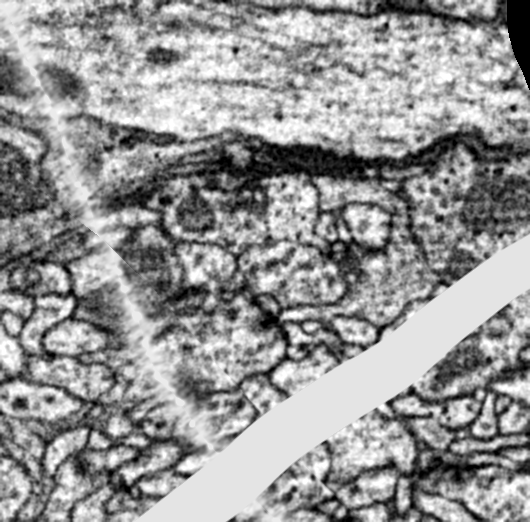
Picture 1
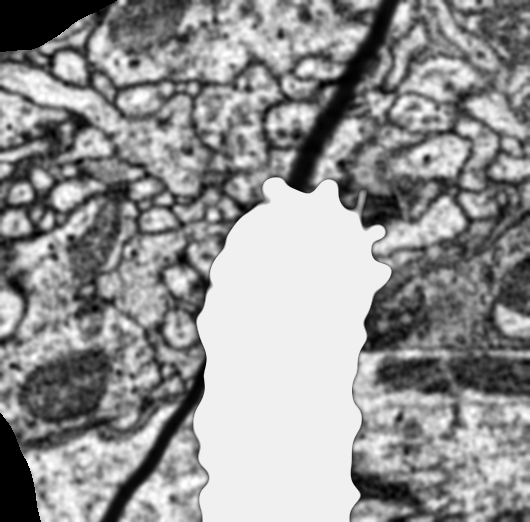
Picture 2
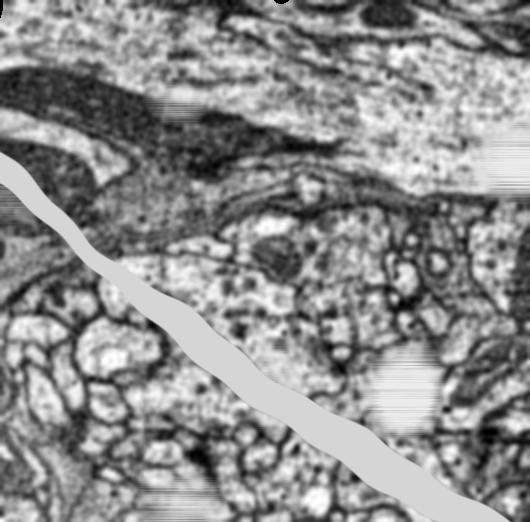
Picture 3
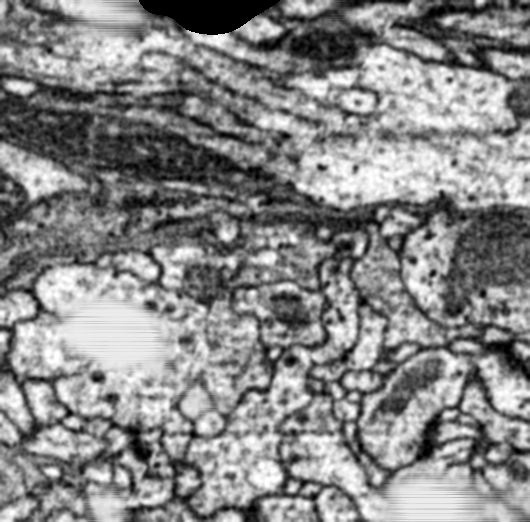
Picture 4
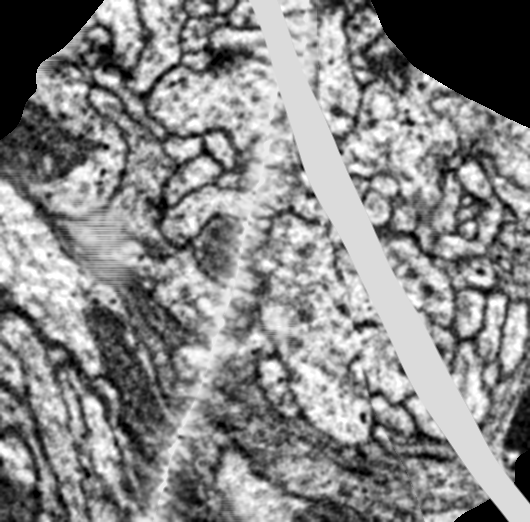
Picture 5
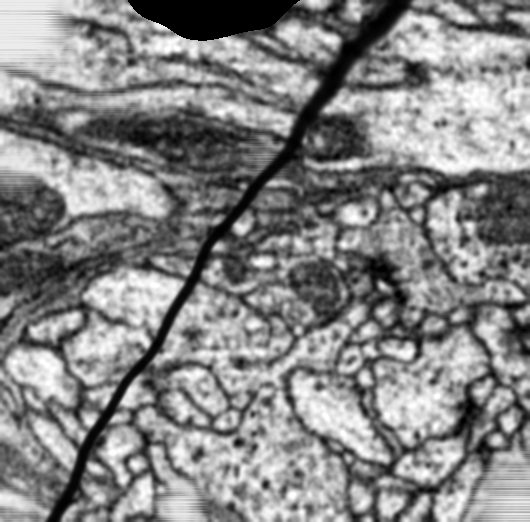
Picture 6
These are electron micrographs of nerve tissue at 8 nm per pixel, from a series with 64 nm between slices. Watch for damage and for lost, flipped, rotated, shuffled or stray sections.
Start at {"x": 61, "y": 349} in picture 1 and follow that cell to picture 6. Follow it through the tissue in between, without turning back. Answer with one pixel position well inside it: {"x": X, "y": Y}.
{"x": 103, "y": 352}

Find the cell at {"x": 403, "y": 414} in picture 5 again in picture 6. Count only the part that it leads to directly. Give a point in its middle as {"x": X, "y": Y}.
{"x": 52, "y": 328}

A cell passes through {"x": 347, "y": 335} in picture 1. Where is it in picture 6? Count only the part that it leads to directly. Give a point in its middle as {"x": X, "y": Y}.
{"x": 402, "y": 349}

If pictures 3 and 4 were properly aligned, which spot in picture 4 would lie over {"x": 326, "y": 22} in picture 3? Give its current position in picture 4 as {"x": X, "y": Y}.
{"x": 254, "y": 47}

